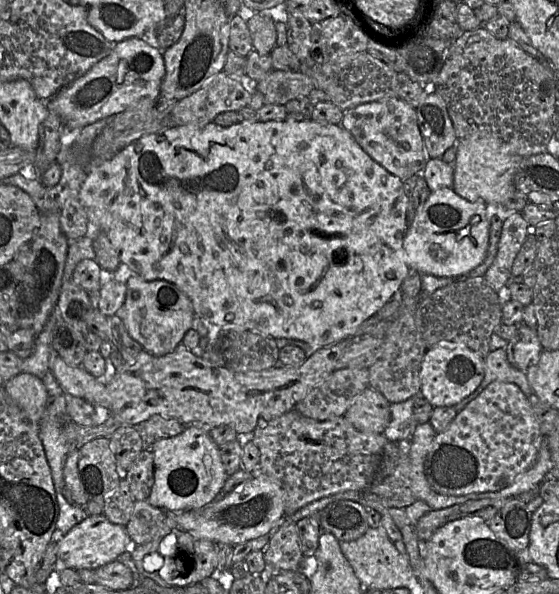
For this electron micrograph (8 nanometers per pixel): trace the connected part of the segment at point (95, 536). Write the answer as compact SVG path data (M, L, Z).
M103 514L89 515L81 523L74 526L58 541L58 559L56 571L62 566L75 570L94 569L118 560L119 556L130 548L126 527L110 522Z

